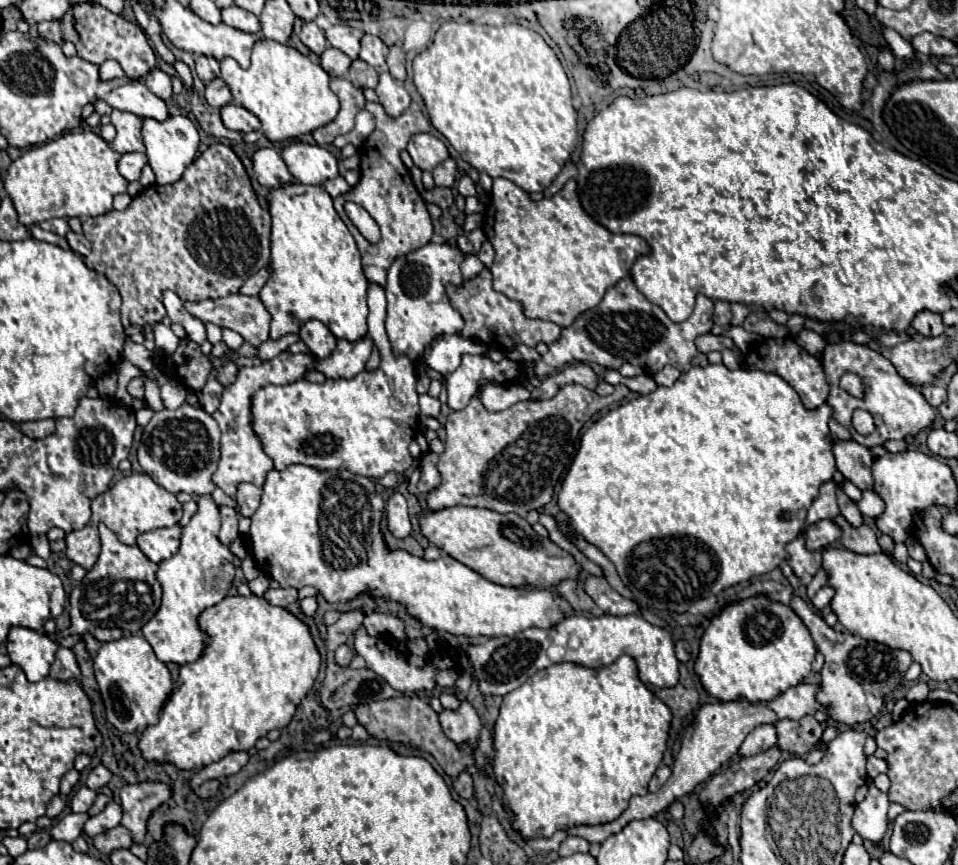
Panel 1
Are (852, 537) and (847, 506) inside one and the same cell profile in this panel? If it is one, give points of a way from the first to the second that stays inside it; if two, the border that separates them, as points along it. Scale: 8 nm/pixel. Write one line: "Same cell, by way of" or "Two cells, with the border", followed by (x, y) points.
Two cells, with the border (841, 515), (853, 528), (860, 528), (864, 523)

